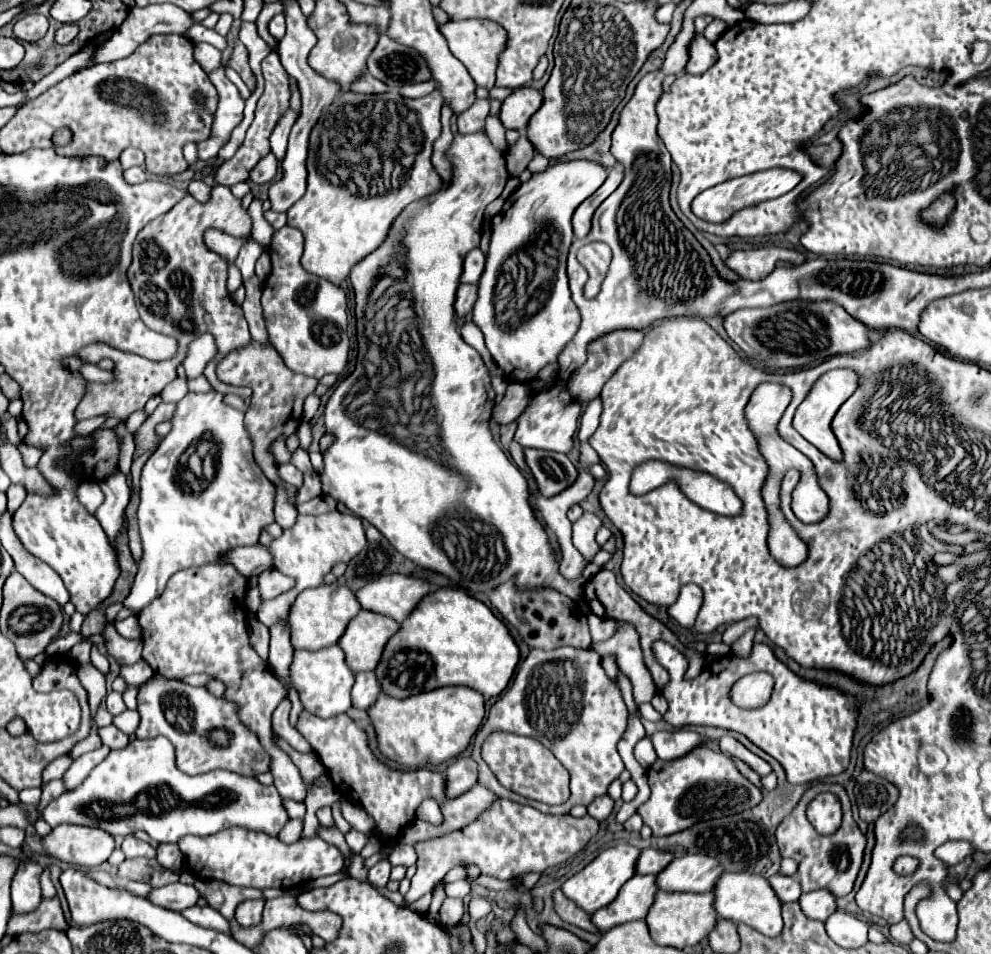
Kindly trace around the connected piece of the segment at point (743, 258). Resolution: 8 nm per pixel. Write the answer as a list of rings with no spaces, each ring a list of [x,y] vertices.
[[[776,245],[752,249],[752,251],[734,251],[724,261],[726,267],[730,267],[734,273],[738,273],[742,279],[764,279],[770,275],[776,267],[776,263],[790,263],[790,265],[802,265],[806,261],[806,255],[796,249],[784,249]]]

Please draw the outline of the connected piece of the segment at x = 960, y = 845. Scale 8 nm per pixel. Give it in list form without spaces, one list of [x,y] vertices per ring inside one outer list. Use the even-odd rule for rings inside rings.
[[[948,841],[940,847],[936,847],[936,851],[934,851],[934,855],[938,859],[942,859],[946,865],[956,865],[972,853],[974,853],[974,847],[968,841]]]

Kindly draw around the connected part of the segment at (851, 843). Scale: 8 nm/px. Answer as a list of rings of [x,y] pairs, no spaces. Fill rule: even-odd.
[[[814,783],[804,797],[800,799],[800,805],[782,819],[782,823],[776,829],[776,841],[778,841],[778,849],[782,857],[790,857],[798,863],[798,881],[802,891],[814,891],[814,889],[828,889],[830,893],[834,893],[836,897],[844,897],[852,891],[860,863],[862,863],[862,853],[866,847],[866,837],[862,835],[862,831],[858,829],[856,821],[852,819],[852,809],[850,809],[850,801],[848,795],[844,791],[842,785],[828,785],[828,783]],[[818,793],[834,793],[840,803],[842,803],[842,825],[836,833],[832,835],[820,835],[816,833],[816,829],[808,823],[806,819],[806,807],[808,803],[818,795]]]

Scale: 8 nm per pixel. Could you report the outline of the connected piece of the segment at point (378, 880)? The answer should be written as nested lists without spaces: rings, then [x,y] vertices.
[[[380,861],[380,863],[376,863],[376,865],[368,871],[368,883],[370,883],[372,887],[376,887],[376,889],[386,887],[388,877],[390,877],[390,863],[388,863],[388,861]]]

